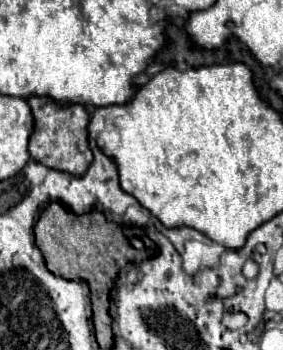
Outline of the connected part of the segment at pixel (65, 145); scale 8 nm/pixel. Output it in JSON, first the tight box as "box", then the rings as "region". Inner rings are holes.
{"box":[27,96,93,176],"region":[[[31,96],[27,100],[33,120],[35,120],[35,130],[29,138],[29,154],[33,160],[45,164],[47,168],[63,170],[75,176],[83,176],[93,162],[93,154],[89,148],[87,140],[87,122],[89,114],[81,104],[73,106],[57,106],[51,98],[41,98],[41,96]]]}

